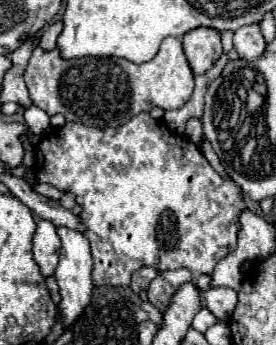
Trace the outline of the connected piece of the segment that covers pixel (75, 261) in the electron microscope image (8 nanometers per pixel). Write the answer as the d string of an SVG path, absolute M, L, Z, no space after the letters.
M60 226L58 236L62 238L62 250L60 250L60 262L54 272L54 278L58 282L60 298L62 298L60 300L60 322L66 328L70 328L92 300L92 288L94 288L94 284L92 284L92 254L90 254L90 244L82 232Z

